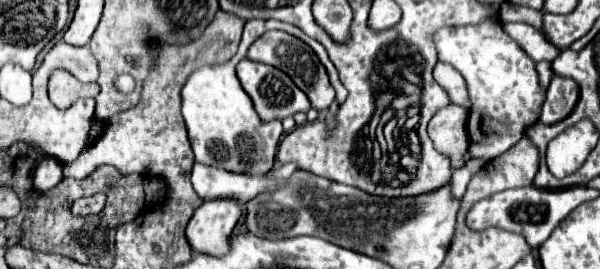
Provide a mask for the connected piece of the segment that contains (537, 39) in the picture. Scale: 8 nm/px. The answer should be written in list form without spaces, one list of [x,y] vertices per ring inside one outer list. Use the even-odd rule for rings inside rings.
[[[509,22],[509,24],[503,24],[503,30],[505,30],[505,32],[527,52],[527,56],[529,56],[531,60],[535,60],[535,62],[541,62],[541,60],[551,62],[551,60],[555,60],[555,58],[559,56],[559,52],[561,52],[561,50],[557,50],[551,42],[547,42],[537,28],[529,26],[529,24],[525,24],[525,22]]]

